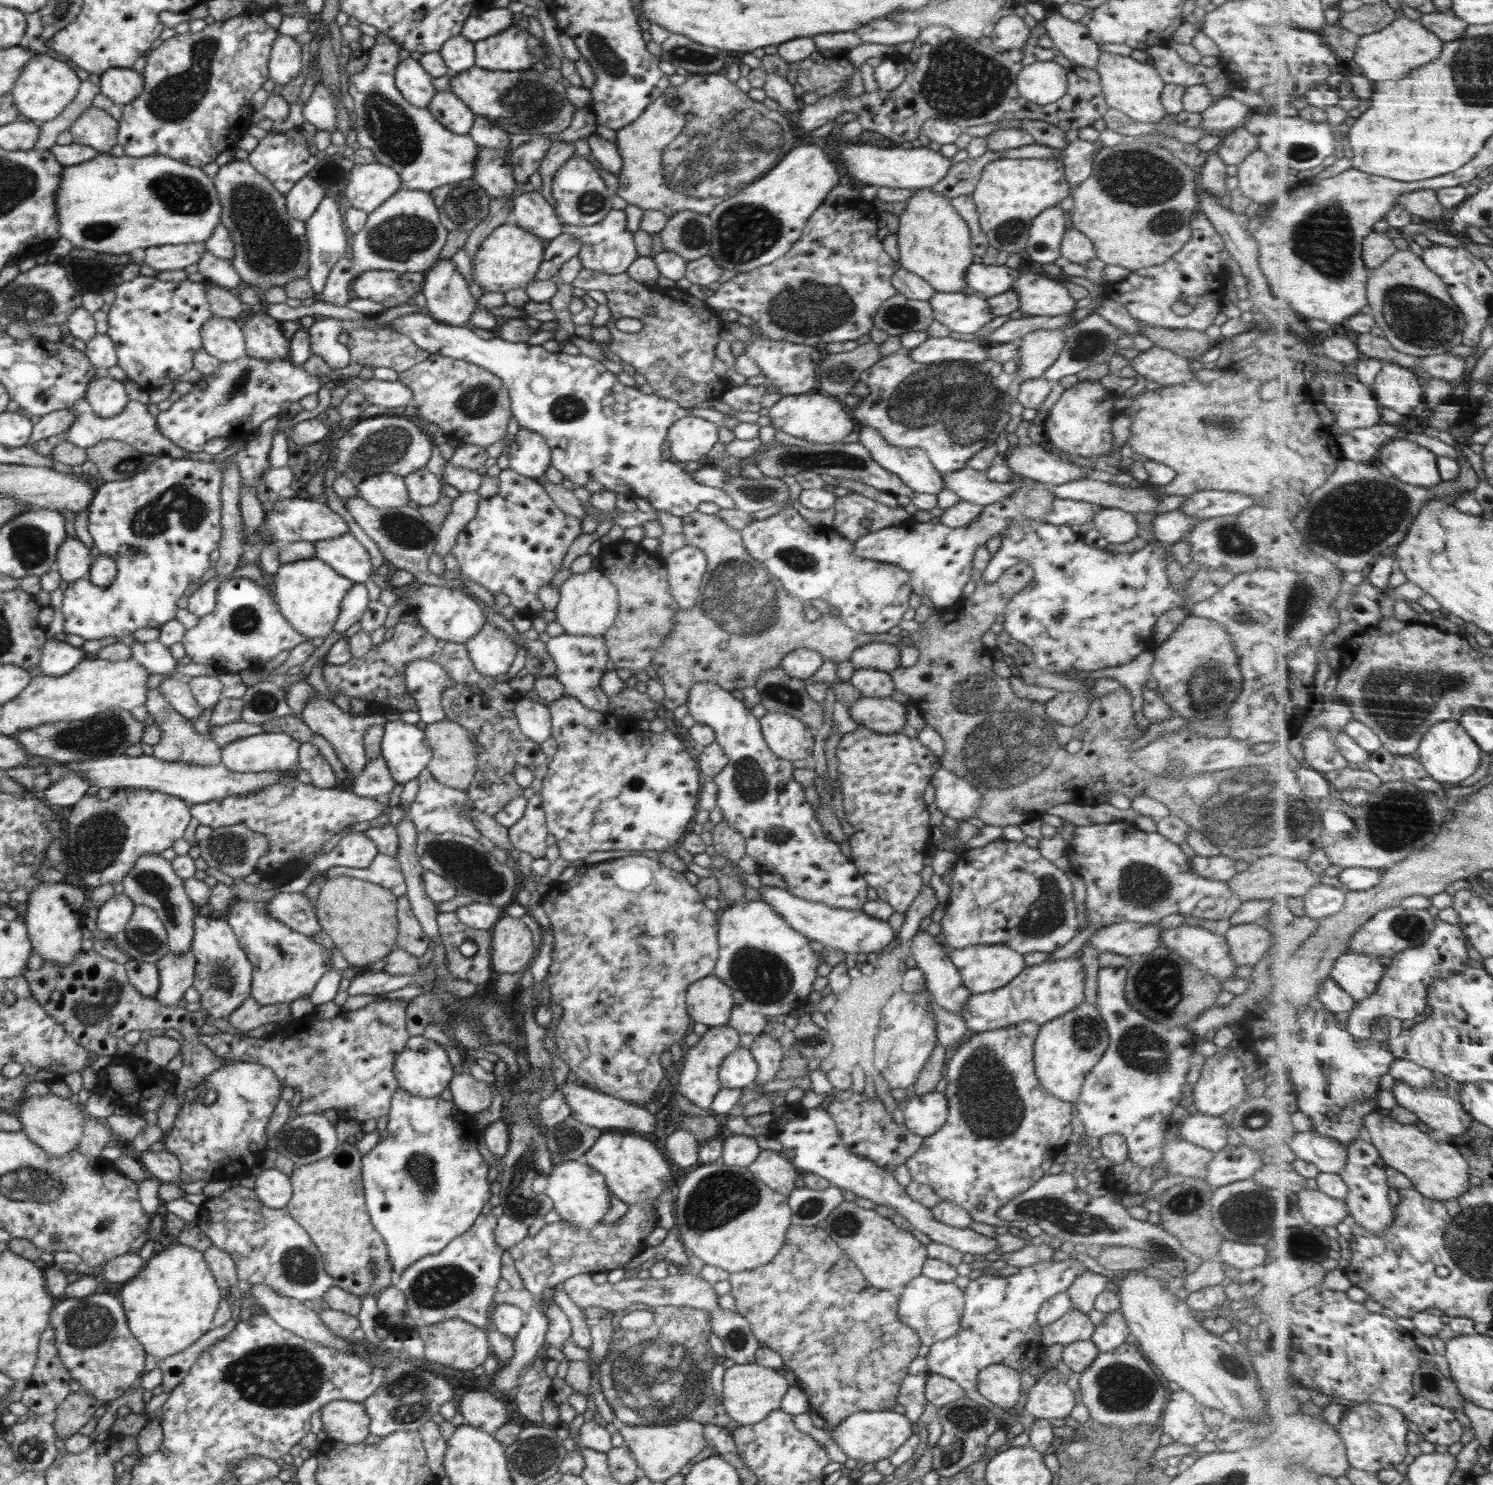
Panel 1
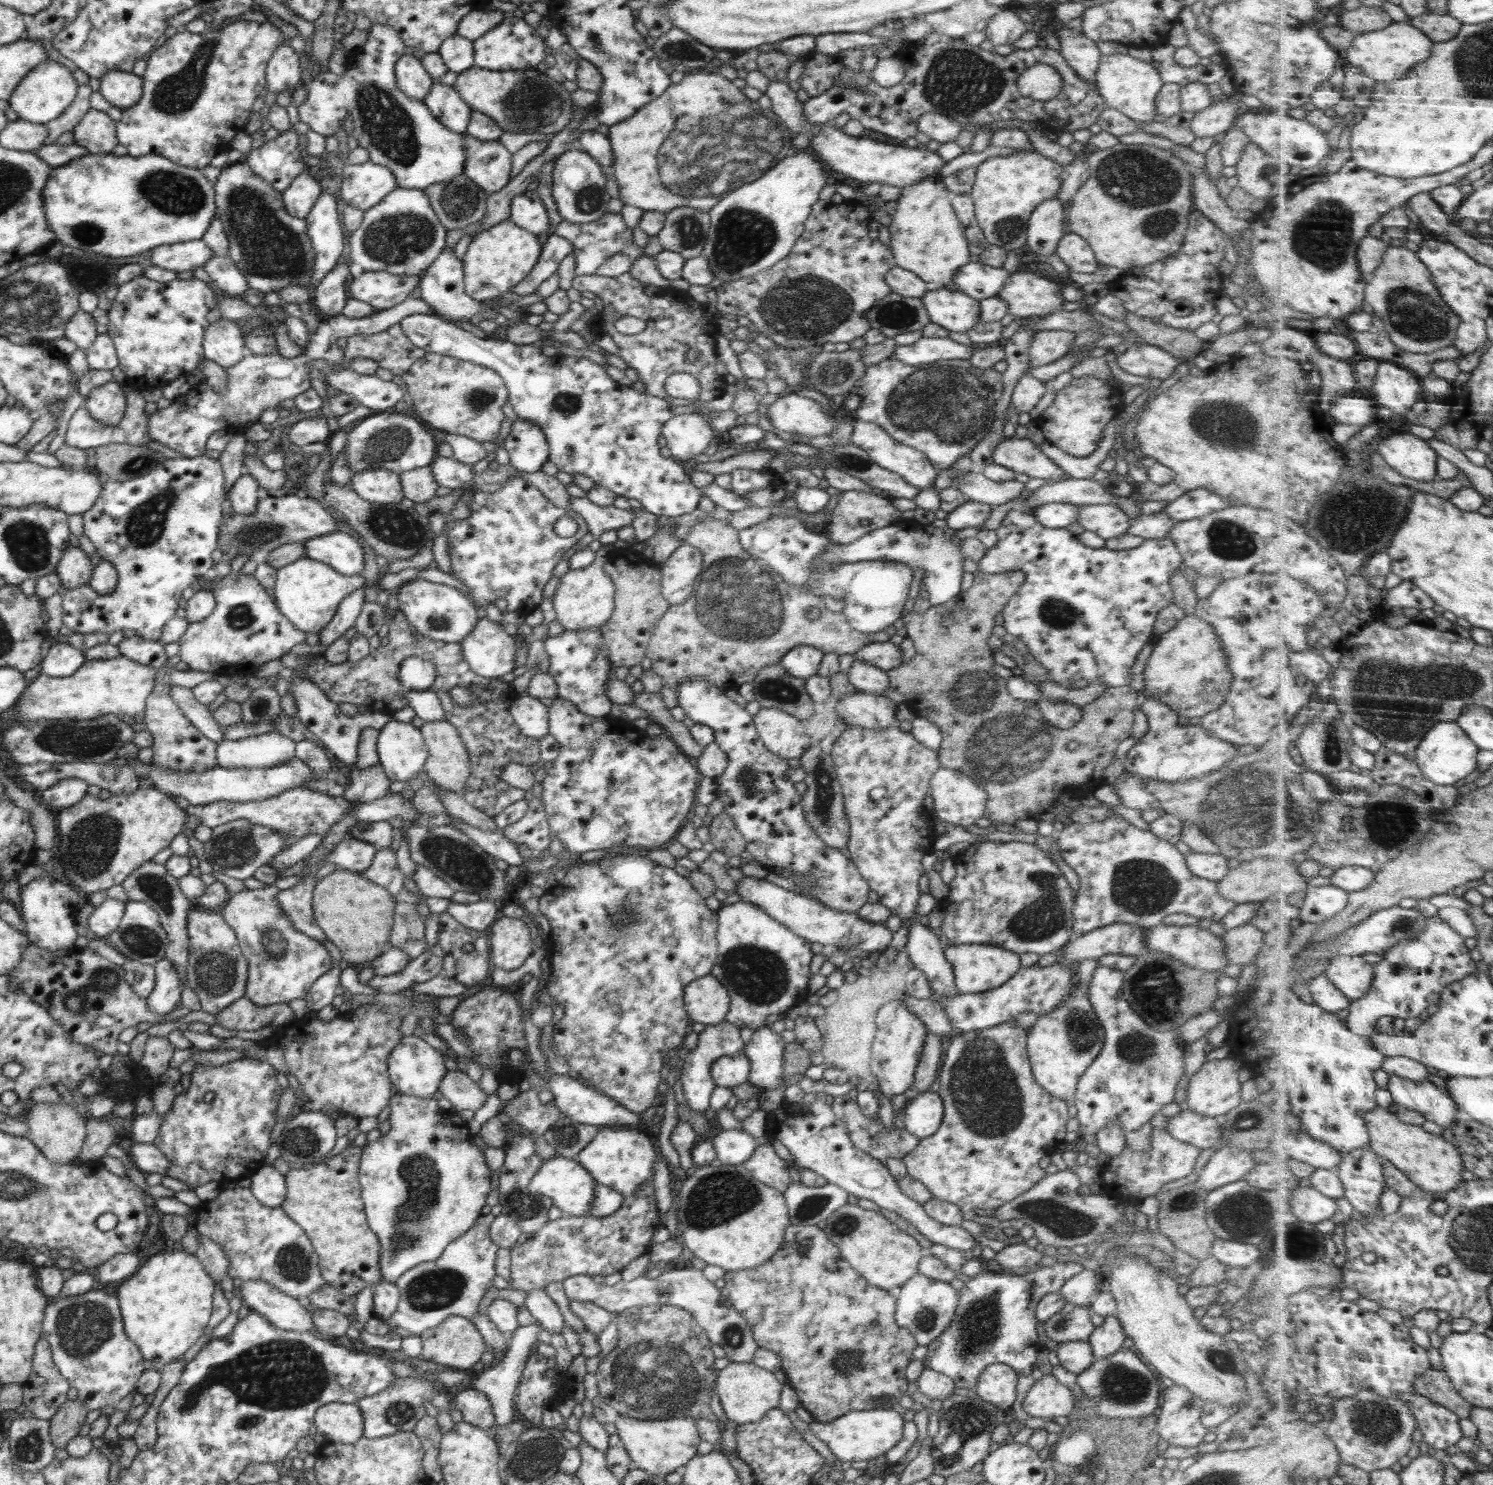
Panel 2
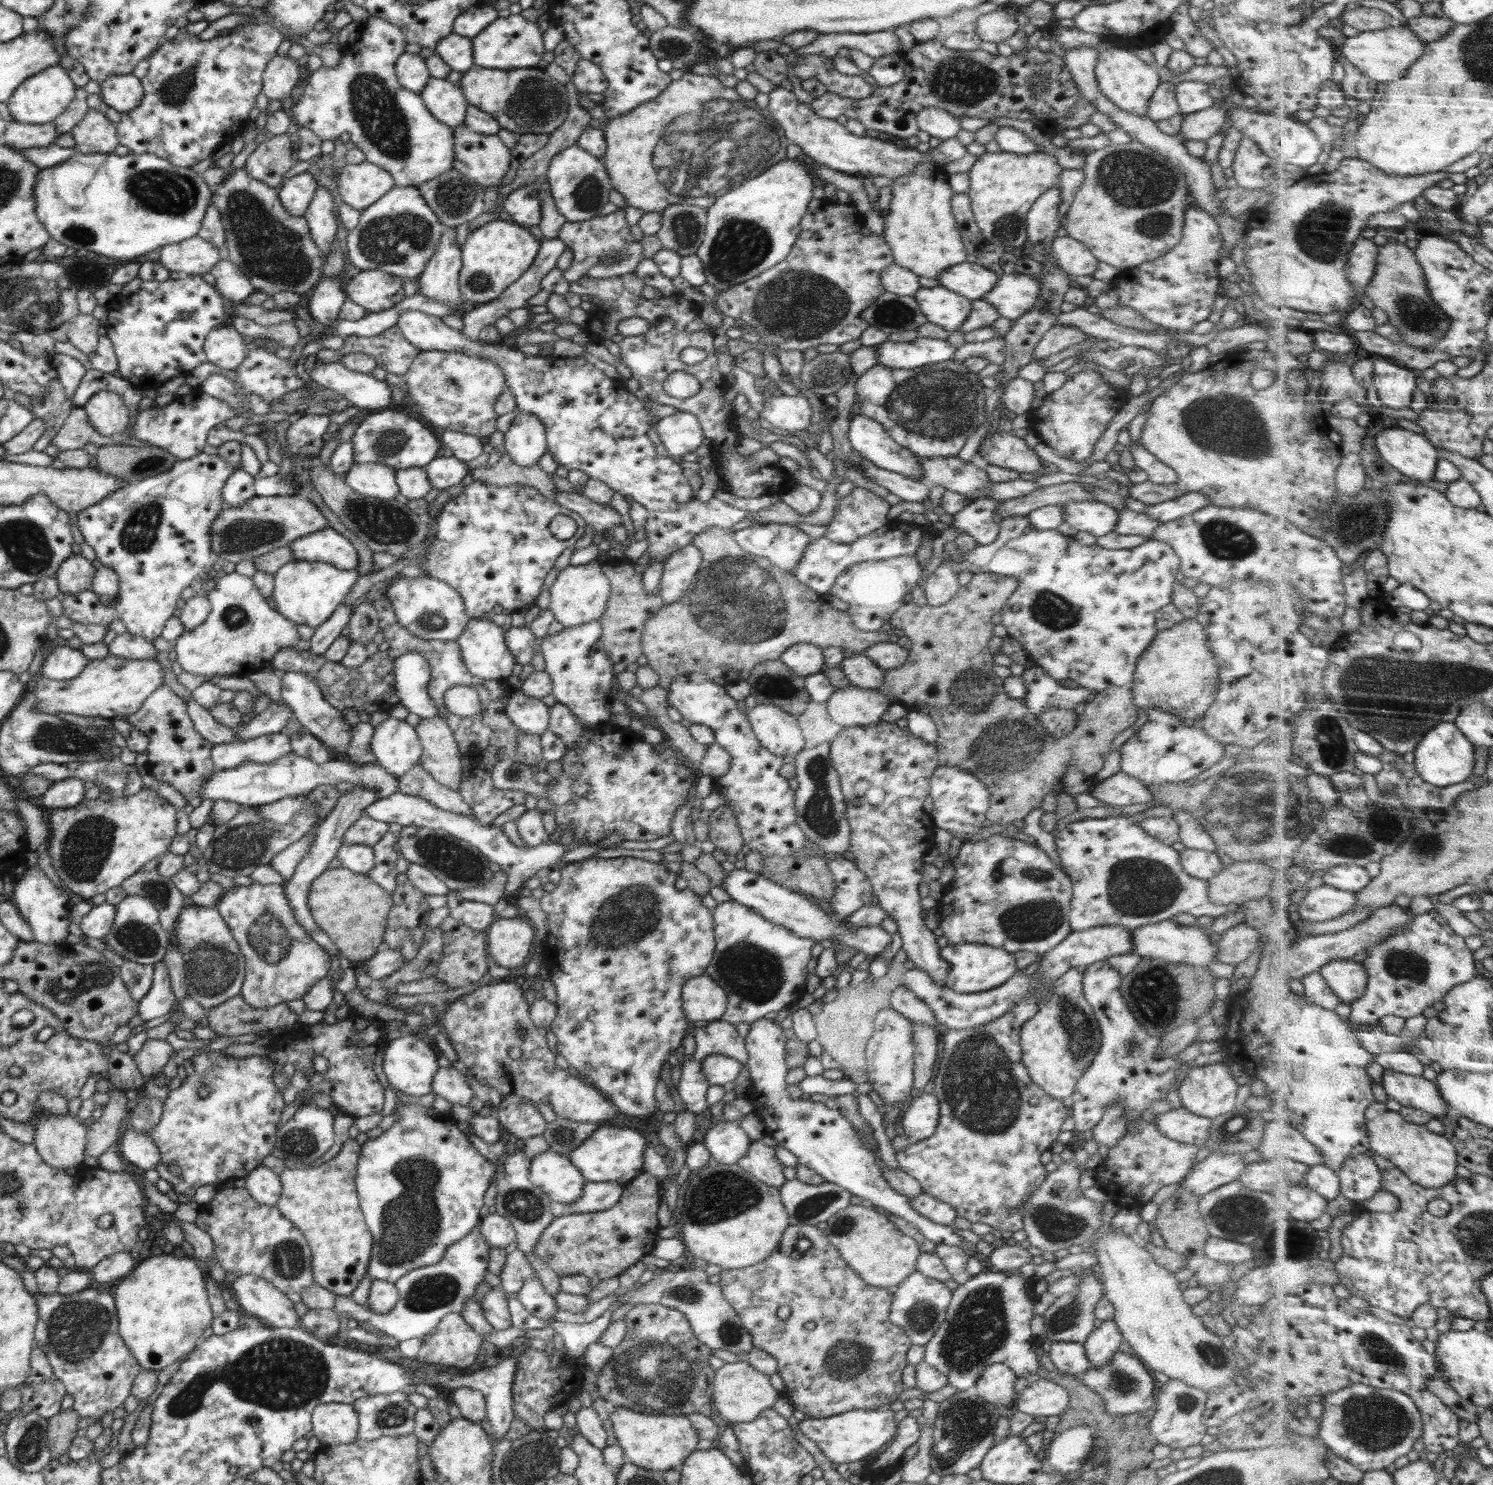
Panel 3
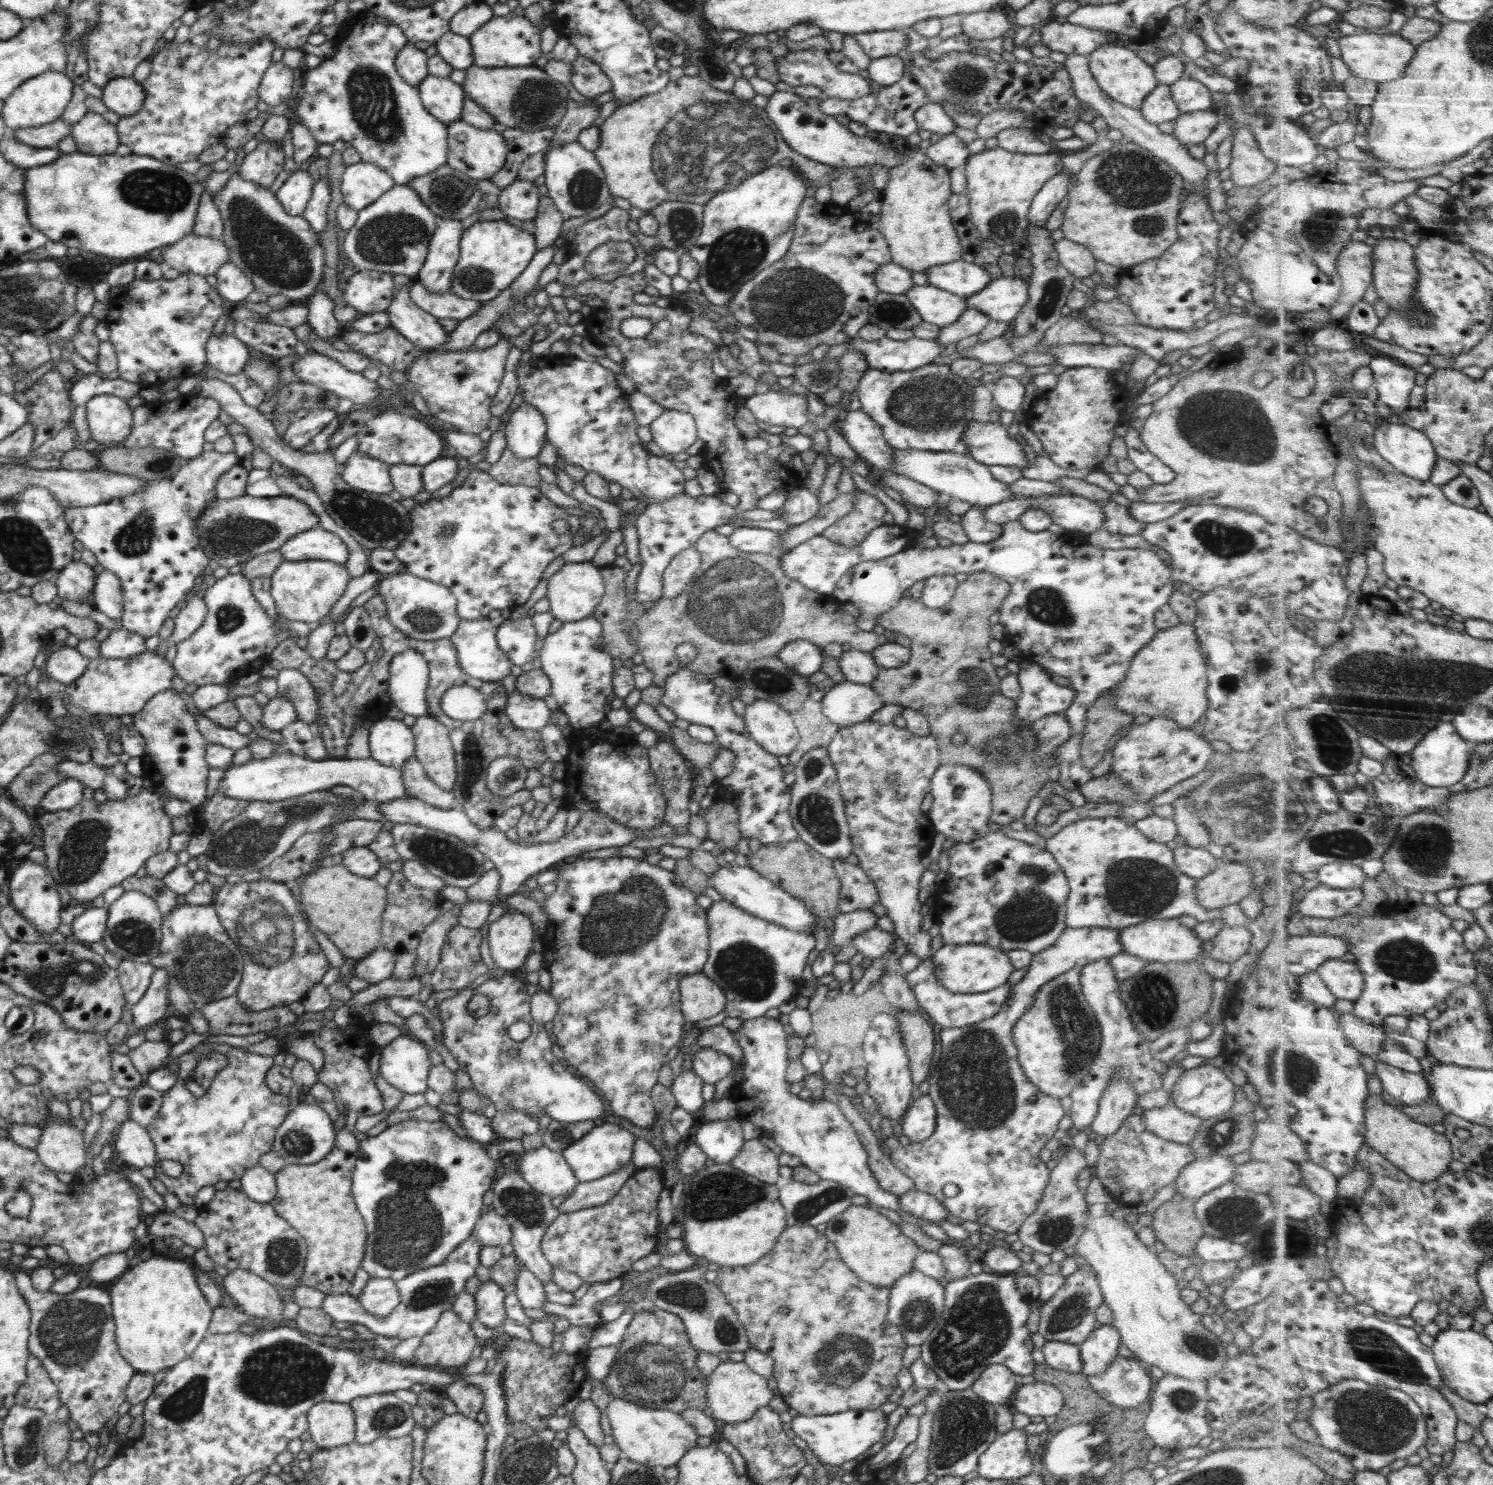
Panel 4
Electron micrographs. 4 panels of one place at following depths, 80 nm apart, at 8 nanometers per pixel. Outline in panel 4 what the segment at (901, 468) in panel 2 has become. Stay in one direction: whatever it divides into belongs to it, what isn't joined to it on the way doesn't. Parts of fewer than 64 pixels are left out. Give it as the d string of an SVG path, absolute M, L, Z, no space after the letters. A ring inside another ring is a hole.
M852 410L839 420L841 434L864 462L879 469L893 467L893 447L886 442L881 426L864 411Z

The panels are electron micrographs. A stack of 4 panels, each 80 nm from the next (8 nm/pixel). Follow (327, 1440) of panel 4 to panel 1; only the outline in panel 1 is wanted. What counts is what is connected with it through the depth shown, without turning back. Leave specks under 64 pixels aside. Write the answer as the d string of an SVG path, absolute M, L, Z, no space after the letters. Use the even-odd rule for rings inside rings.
M333 1400L320 1409L322 1429L329 1439L358 1444L370 1435L370 1419L363 1403Z

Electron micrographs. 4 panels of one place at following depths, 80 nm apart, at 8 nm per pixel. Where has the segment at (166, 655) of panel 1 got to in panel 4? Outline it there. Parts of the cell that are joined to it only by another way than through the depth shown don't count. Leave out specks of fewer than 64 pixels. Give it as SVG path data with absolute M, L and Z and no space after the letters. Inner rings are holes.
M124 628L112 630L110 636L100 644L100 657L104 659L126 659L142 652L146 652L146 640Z

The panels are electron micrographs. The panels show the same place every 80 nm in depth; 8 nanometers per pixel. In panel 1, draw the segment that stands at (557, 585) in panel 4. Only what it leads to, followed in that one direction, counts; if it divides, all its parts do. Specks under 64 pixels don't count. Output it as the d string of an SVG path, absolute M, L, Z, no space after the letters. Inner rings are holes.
M601 568L590 569L582 574L571 573L559 587L560 601L554 609L556 621L566 634L572 636L604 636L613 626L618 614L619 596L614 584Z

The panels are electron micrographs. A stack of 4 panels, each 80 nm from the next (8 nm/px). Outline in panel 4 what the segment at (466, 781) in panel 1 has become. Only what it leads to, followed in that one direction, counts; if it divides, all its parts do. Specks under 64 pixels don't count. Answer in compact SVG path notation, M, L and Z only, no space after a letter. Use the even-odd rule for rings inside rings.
M417 717L411 727L416 740L415 757L422 764L428 778L444 790L450 790L455 783L456 753L450 741L448 729L434 717Z

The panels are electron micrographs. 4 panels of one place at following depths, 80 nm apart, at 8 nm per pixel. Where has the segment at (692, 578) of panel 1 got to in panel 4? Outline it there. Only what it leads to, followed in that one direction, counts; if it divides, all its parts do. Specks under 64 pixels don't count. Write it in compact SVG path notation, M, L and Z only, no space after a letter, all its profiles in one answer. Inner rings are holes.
M695 547L679 552L663 572L662 598L674 600L684 592L695 578L701 565L700 553Z

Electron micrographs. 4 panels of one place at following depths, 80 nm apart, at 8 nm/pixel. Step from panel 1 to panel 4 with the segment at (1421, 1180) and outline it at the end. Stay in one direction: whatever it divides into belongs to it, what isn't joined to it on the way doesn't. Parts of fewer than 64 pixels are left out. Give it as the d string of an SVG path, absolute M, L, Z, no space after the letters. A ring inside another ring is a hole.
M1382 1094L1372 1095L1366 1104L1366 1109L1369 1126L1368 1144L1388 1157L1394 1165L1422 1182L1440 1179L1450 1170L1450 1164L1456 1159L1454 1159L1453 1142L1445 1134L1438 1134L1432 1125L1422 1124L1403 1110L1388 1104Z

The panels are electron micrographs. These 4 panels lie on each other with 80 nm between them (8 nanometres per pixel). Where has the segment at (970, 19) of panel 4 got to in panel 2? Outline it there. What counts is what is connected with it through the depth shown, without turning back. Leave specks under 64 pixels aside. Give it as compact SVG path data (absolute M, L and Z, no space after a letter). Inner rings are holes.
M1005 7L1002 11L989 18L984 29L986 40L990 40L993 45L1012 44L1027 31L1024 21L1017 13Z

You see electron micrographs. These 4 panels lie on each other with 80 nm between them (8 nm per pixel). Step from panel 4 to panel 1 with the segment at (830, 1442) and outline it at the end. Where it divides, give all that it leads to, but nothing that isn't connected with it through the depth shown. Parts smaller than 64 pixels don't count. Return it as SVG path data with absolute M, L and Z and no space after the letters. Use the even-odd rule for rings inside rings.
M862 1411L847 1416L837 1427L829 1429L834 1442L842 1448L842 1452L854 1460L864 1462L876 1462L890 1458L897 1448L900 1448L906 1440L913 1435L916 1424L910 1422L904 1414L895 1411Z

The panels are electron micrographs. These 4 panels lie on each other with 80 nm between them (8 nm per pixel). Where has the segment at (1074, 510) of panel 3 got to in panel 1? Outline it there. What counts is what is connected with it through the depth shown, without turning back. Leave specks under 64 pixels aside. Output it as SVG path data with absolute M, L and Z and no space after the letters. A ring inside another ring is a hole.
M1104 507L1092 517L1091 522L1108 543L1122 544L1138 536L1139 524L1134 514L1119 508Z

